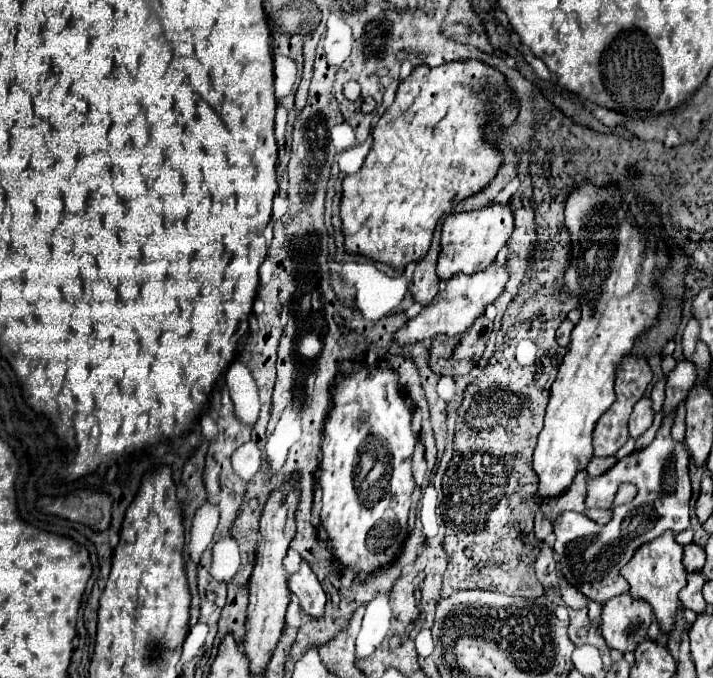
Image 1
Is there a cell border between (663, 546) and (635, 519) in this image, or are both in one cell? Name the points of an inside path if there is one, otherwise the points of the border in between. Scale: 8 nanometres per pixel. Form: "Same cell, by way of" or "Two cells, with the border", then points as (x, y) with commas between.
Two cells, with the border (626, 565), (641, 546), (644, 546), (647, 542), (652, 542), (655, 538), (661, 536), (663, 532), (672, 530), (676, 535)

